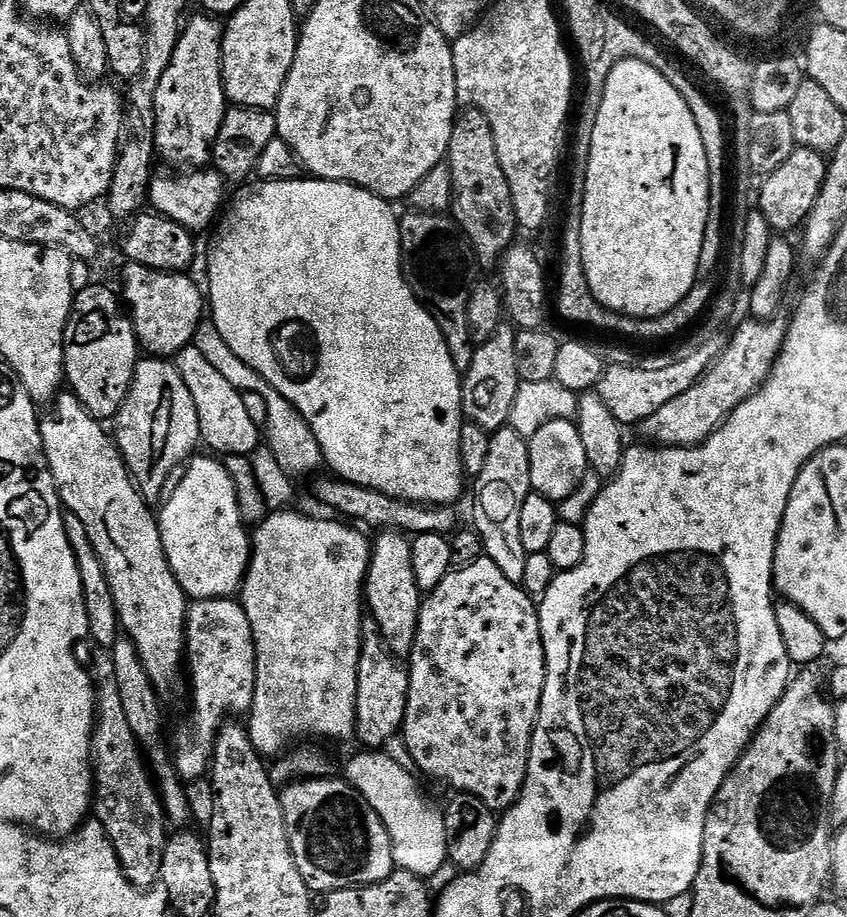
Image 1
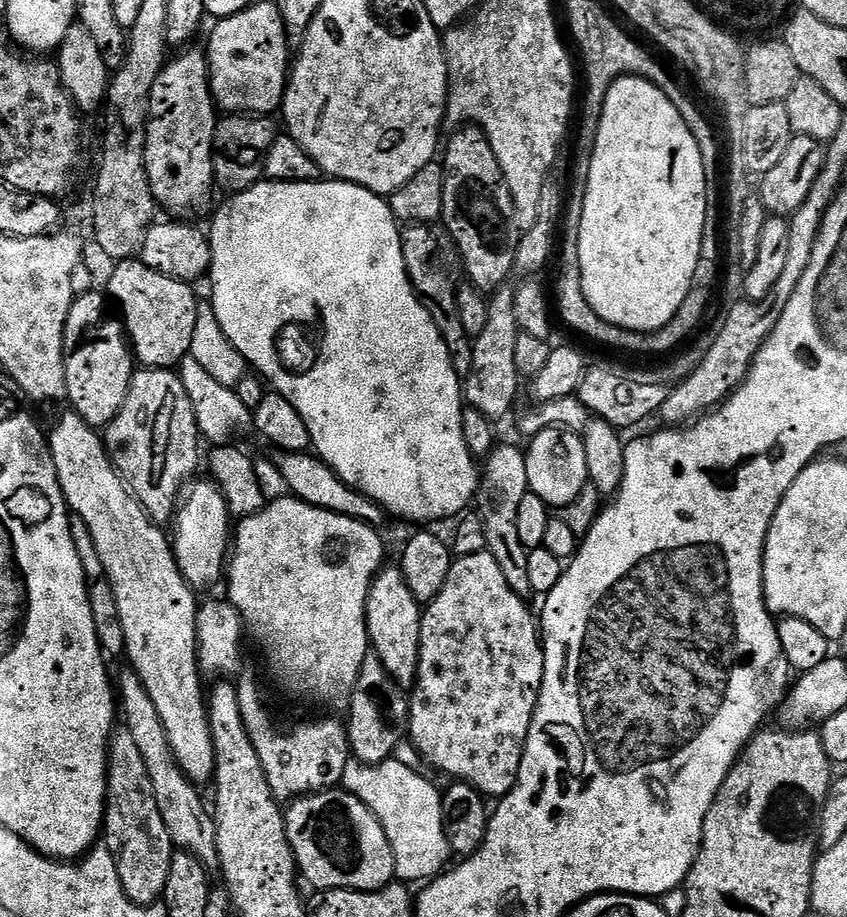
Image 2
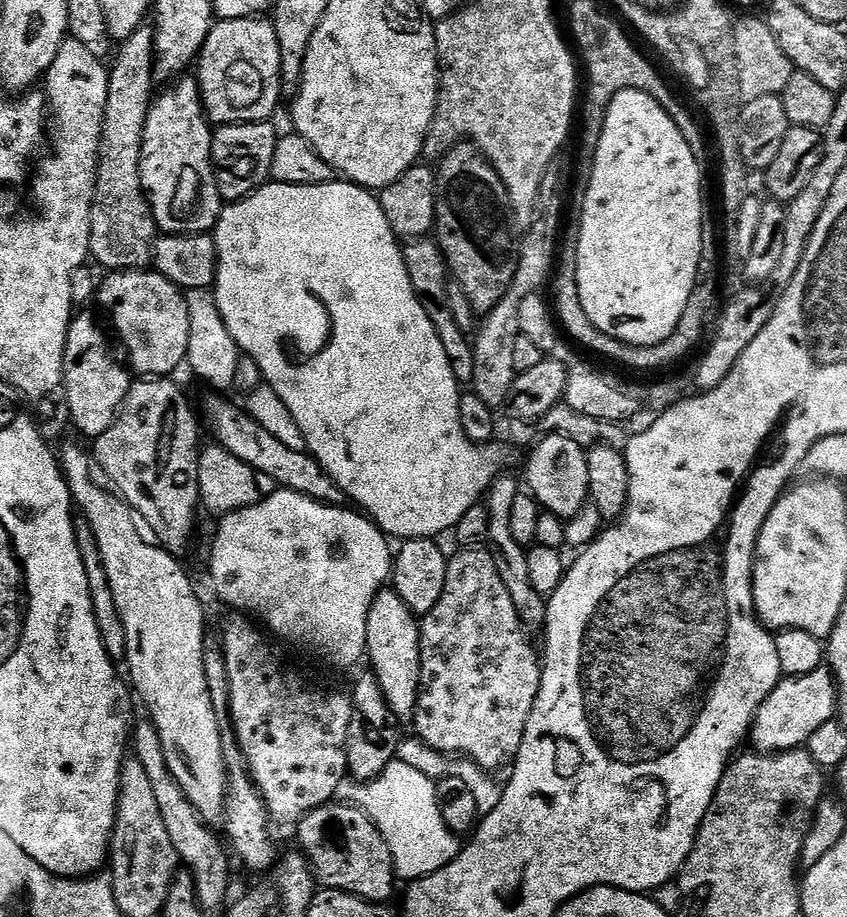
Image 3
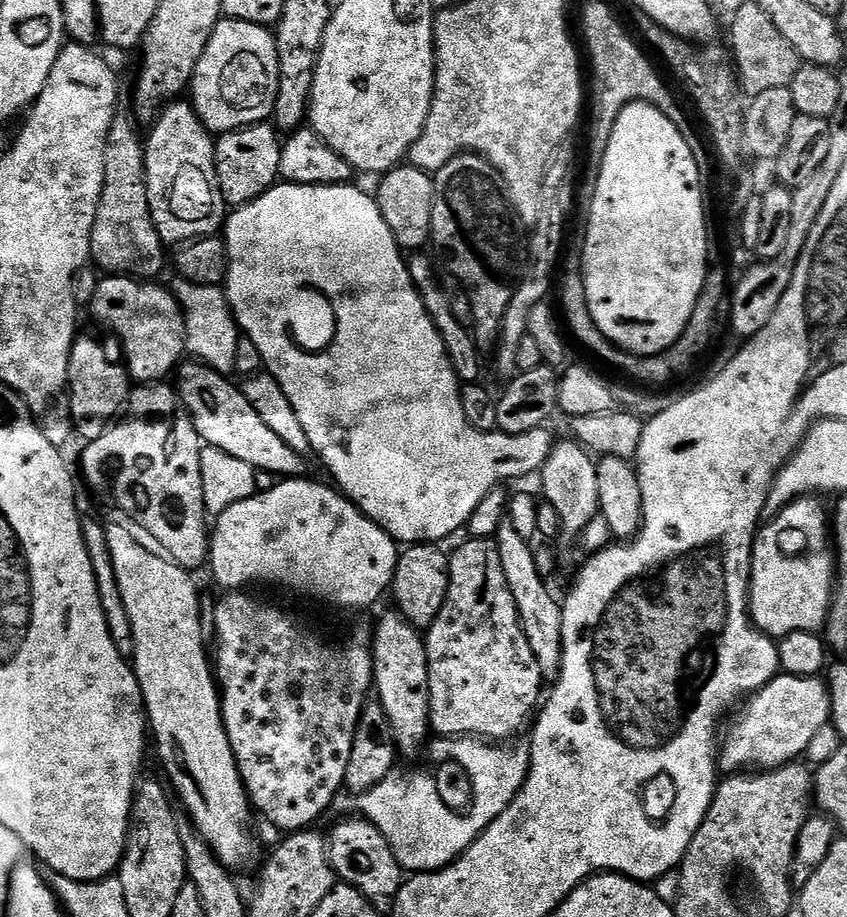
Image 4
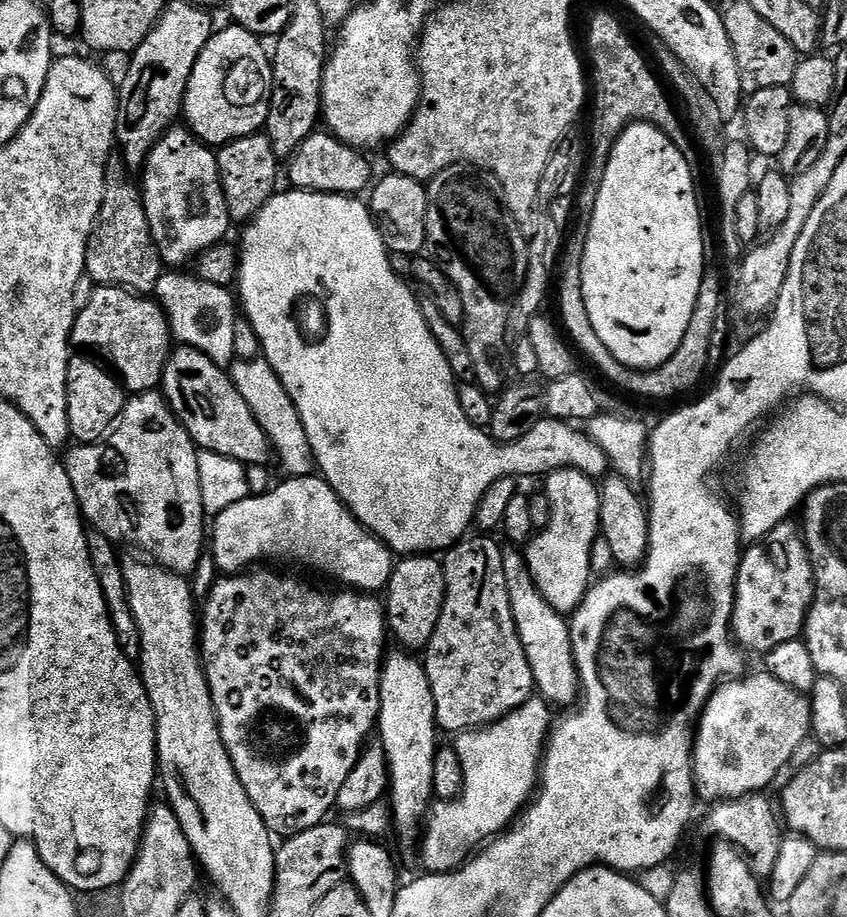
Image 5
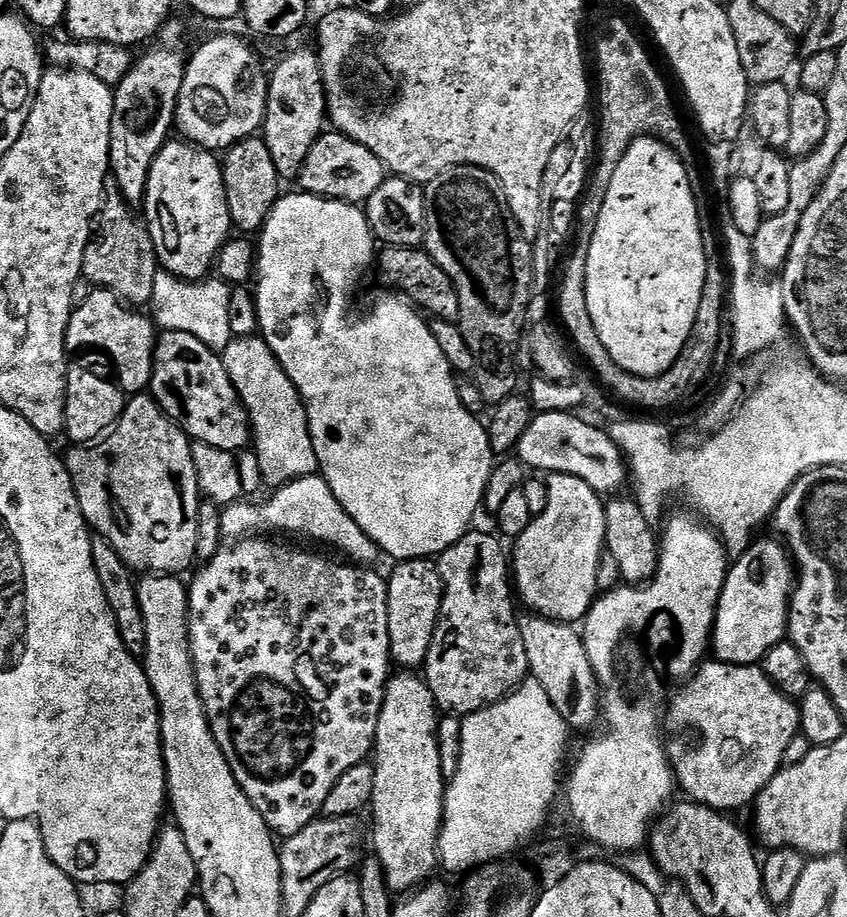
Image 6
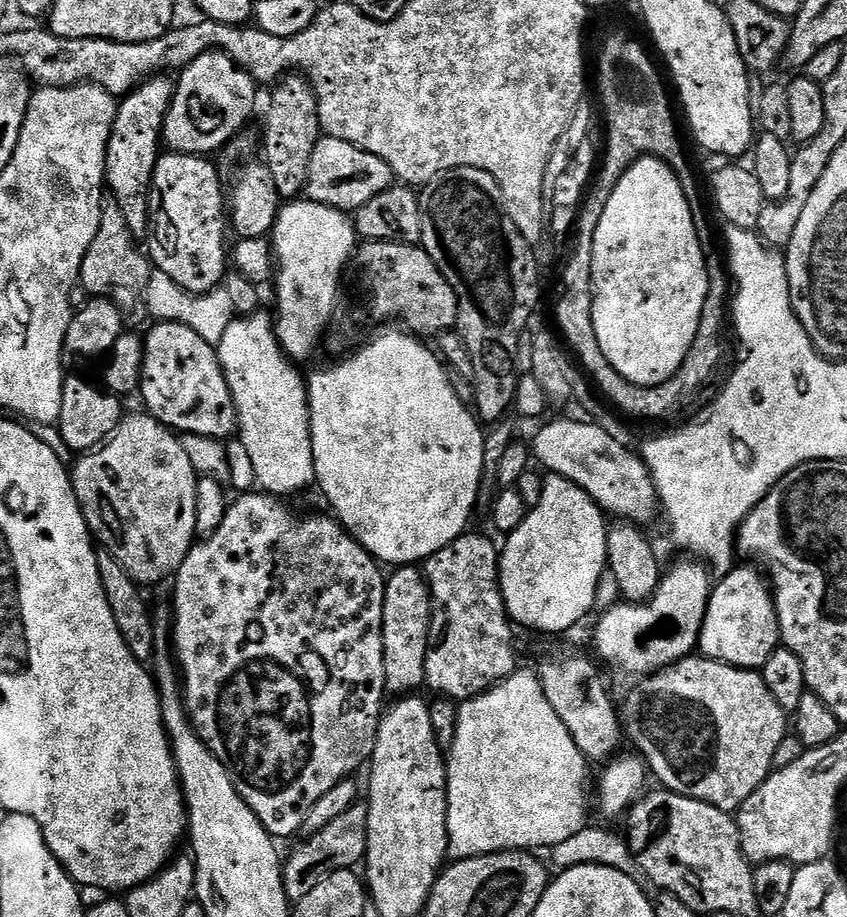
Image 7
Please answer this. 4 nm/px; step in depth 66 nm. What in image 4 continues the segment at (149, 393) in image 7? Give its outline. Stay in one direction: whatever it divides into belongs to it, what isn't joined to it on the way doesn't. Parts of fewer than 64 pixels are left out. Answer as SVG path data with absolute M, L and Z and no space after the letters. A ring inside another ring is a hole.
M201 362L188 363L179 365L174 376L174 387L180 403L192 417L192 424L205 445L225 451L256 471L269 472L276 478L300 478L305 475L305 457L286 446L286 442L282 442L266 426L266 422L262 422L262 414L258 414L258 410L250 406L243 387L235 388L227 375L218 373Z

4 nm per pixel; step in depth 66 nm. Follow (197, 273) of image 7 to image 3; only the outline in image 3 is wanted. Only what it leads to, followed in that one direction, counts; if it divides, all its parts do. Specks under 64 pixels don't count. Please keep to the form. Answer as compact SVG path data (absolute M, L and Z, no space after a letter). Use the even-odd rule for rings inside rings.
M180 78L169 83L164 93L157 95L148 109L146 130L142 134L142 186L148 193L148 204L161 233L186 236L189 232L211 233L215 229L222 201L216 185L216 170L212 166L213 125L204 110L204 99L200 97L199 79Z

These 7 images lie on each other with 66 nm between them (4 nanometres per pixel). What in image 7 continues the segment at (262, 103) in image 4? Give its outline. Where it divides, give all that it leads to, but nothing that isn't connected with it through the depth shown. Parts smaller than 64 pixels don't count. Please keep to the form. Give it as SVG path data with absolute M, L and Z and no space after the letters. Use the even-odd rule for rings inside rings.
M207 52L190 62L179 73L172 94L172 105L164 116L162 144L165 149L191 156L211 157L225 144L245 131L244 123L256 108L258 85L225 52Z

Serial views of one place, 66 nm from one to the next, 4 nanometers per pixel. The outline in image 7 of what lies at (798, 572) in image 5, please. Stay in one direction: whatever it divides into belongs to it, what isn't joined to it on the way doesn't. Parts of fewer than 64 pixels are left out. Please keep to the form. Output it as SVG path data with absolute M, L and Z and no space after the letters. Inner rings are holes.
M737 566L729 576L719 577L718 583L713 587L712 597L708 599L706 618L700 631L699 655L735 668L760 670L770 654L781 647L772 589L769 581L757 572L752 568Z

